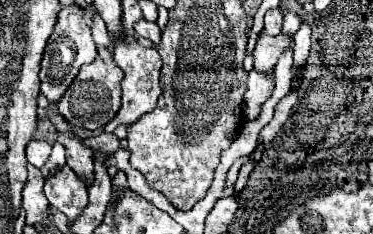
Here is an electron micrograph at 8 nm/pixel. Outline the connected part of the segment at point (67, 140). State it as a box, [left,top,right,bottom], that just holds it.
[47,103,95,187]

